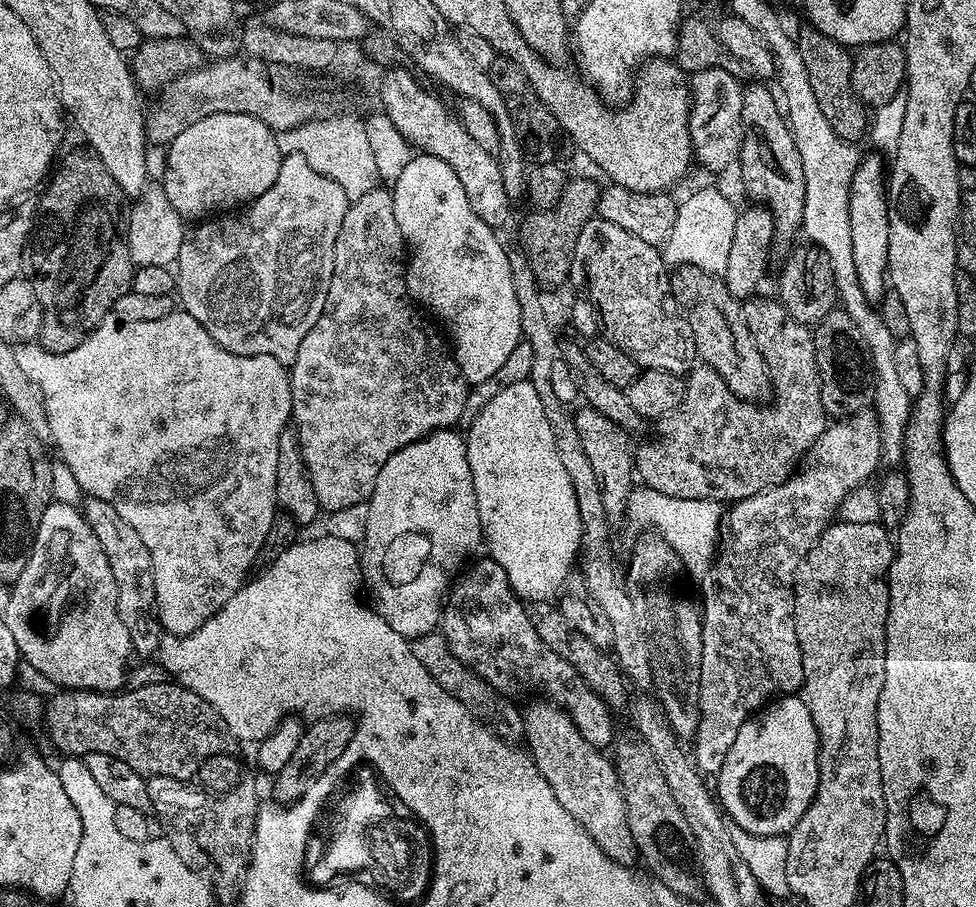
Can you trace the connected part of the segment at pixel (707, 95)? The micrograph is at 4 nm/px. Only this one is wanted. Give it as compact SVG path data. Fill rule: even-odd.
M711 68L701 72L693 72L690 76L692 90L692 105L688 115L688 129L692 139L692 155L697 165L709 168L712 172L724 172L735 165L740 159L740 147L744 141L744 127L742 126L742 98L745 85L736 81L737 73L728 68Z

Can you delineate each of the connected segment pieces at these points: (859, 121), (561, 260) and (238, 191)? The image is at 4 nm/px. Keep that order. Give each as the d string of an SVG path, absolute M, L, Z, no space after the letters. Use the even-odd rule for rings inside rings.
M804 26L800 36L798 32L798 43L802 62L806 62L806 74L810 78L814 98L818 98L818 106L822 109L826 122L830 122L838 138L847 144L859 145L860 139L864 140L869 135L870 112L852 89L853 53L843 44L834 42L834 38L826 38L826 34L811 26Z
M580 176L569 179L562 190L562 198L549 208L532 210L532 213L520 224L519 247L529 260L530 270L536 275L536 283L551 290L567 285L568 275L574 272L572 267L572 247L586 222L596 216L596 203L600 201L601 185Z
M210 114L210 118L186 126L186 130L182 130L182 134L178 134L178 138L174 138L166 148L168 157L164 160L162 187L166 198L170 198L170 206L185 218L208 218L251 205L253 200L266 194L266 190L274 186L274 178L278 178L282 153L276 137L277 133L268 128L266 122L250 114Z

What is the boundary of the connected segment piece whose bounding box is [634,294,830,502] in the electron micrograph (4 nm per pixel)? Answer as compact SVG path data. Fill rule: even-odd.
M762 296L748 297L742 307L746 322L762 334L766 345L774 399L767 406L751 400L739 400L714 369L707 366L693 368L686 376L682 402L670 415L659 421L660 433L653 440L646 441L641 448L639 445L635 449L634 472L639 479L640 476L644 479L641 480L643 487L658 490L658 494L666 494L670 498L717 502L745 500L788 479L828 427L830 417L817 399L822 396L822 390L812 341L813 329L794 319L777 299L766 300Z

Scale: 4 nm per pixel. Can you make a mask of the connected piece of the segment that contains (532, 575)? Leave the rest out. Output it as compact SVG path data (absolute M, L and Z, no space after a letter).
M530 380L498 390L467 427L470 474L487 555L506 570L521 600L555 601L568 571L577 567L583 526L574 486L558 458L554 433Z

